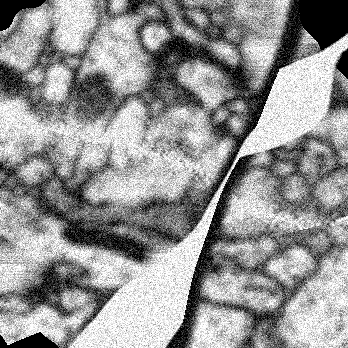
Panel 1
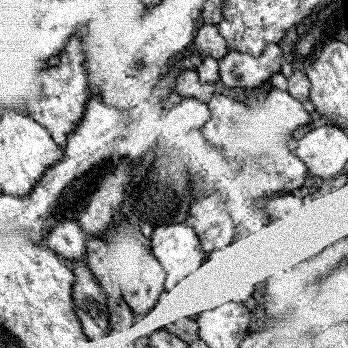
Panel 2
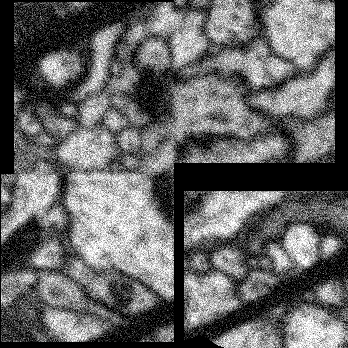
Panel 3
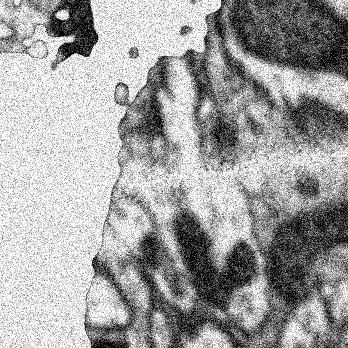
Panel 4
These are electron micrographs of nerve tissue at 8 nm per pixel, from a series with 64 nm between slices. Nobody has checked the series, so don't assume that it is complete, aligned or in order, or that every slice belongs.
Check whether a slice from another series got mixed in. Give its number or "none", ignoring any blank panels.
4

